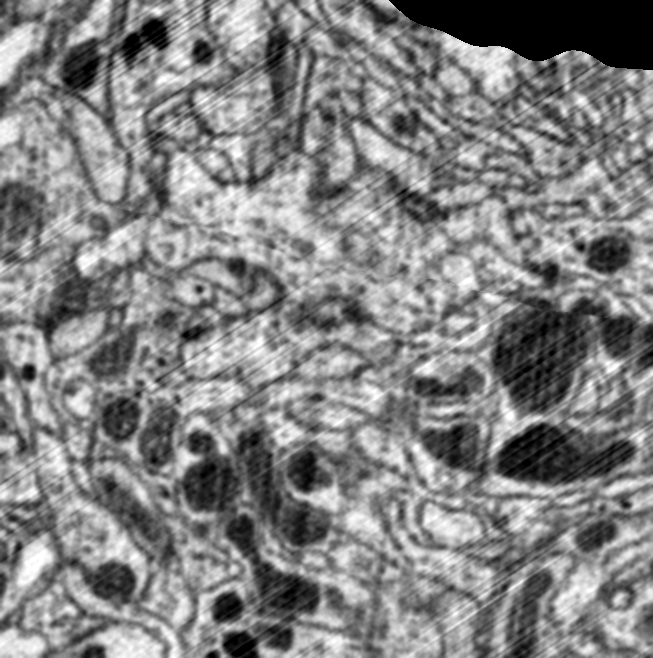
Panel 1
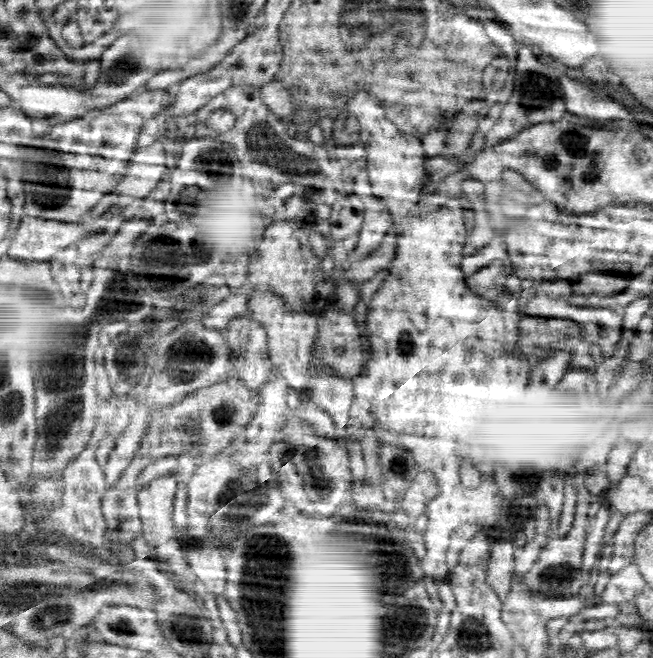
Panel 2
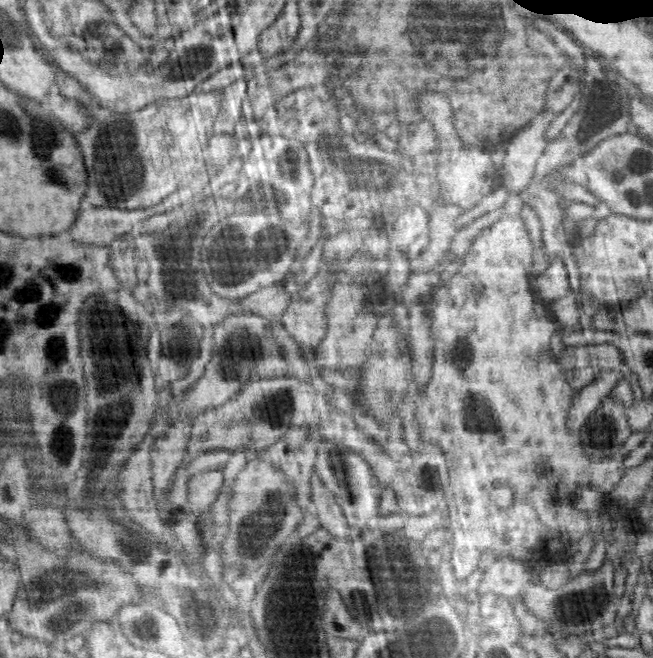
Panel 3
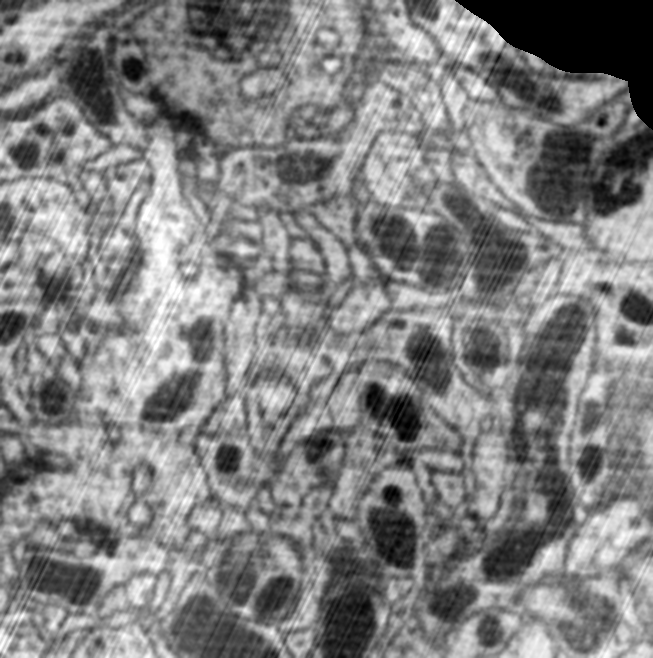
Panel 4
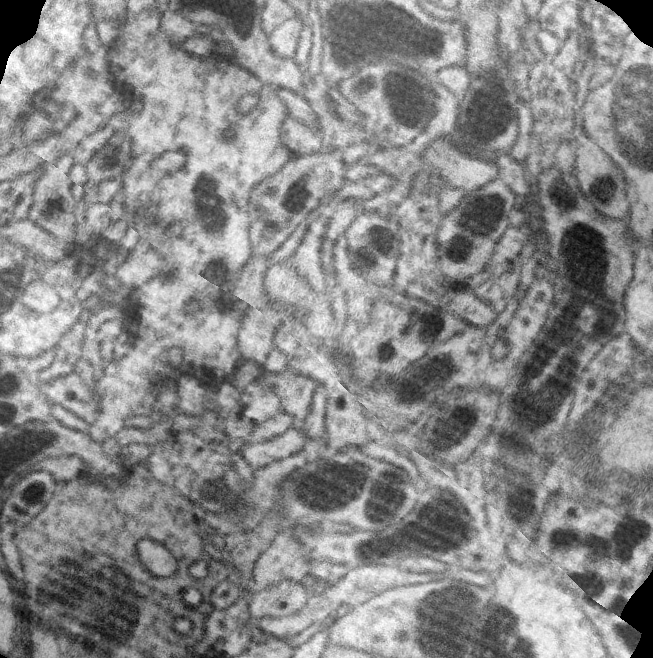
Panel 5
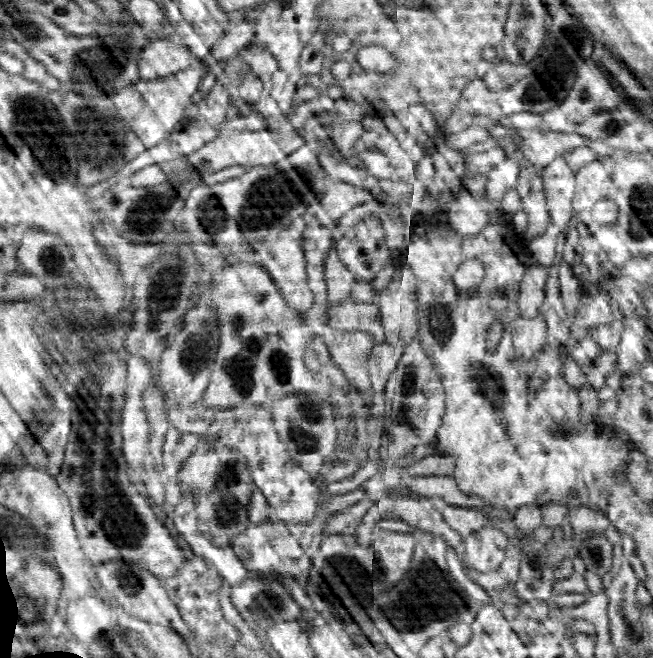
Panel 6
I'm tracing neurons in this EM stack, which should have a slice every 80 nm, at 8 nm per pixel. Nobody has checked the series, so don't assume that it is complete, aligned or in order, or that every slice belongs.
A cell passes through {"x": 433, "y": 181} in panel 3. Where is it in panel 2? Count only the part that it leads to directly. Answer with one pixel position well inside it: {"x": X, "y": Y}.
{"x": 286, "y": 179}

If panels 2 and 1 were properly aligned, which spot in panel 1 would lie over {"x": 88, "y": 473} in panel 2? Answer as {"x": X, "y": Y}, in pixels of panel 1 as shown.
{"x": 402, "y": 591}

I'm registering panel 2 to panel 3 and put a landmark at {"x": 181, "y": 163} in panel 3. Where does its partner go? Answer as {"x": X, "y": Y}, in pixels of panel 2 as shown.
{"x": 114, "y": 169}

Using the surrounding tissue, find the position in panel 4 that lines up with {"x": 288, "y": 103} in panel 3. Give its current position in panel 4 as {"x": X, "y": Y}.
{"x": 397, "y": 102}

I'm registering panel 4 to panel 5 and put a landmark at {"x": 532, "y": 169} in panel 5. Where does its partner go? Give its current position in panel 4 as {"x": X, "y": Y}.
{"x": 418, "y": 604}

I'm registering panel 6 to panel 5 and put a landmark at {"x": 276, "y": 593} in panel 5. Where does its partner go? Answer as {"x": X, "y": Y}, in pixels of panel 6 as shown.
{"x": 261, "y": 86}

